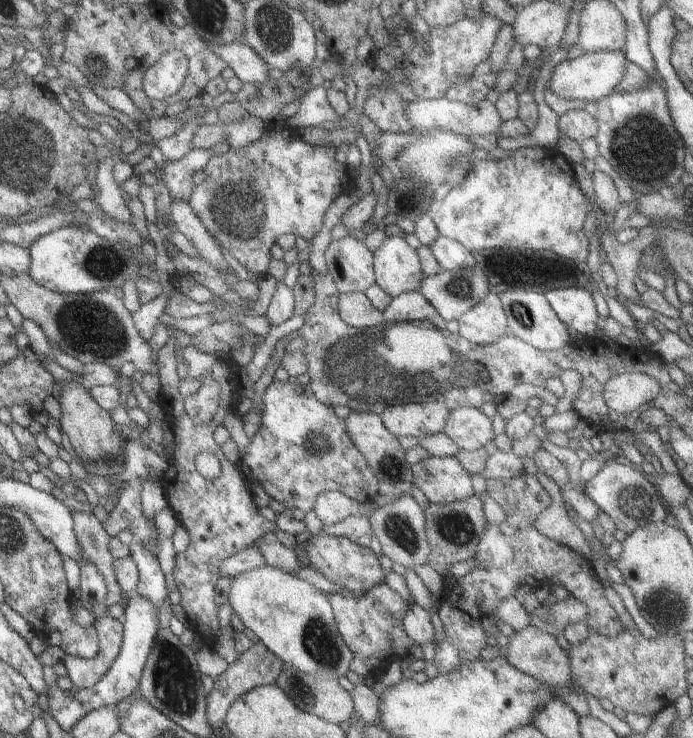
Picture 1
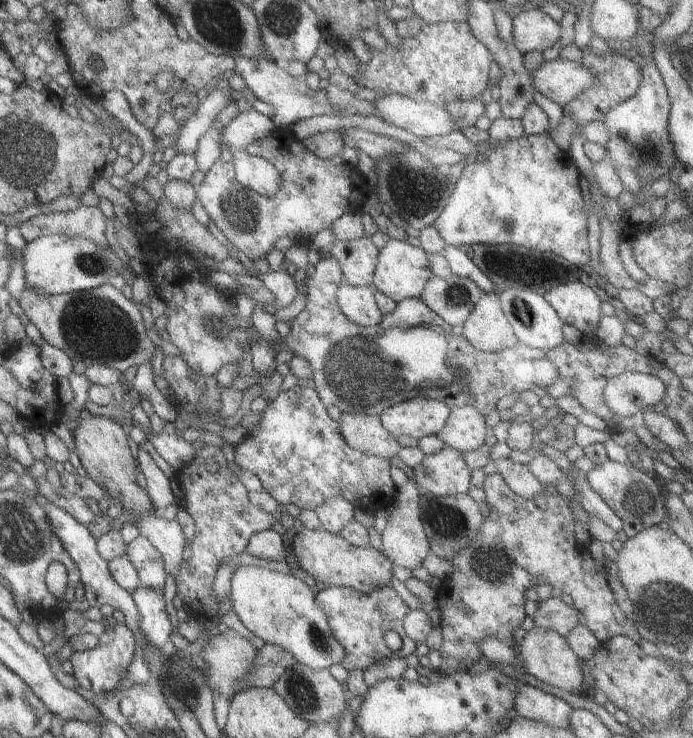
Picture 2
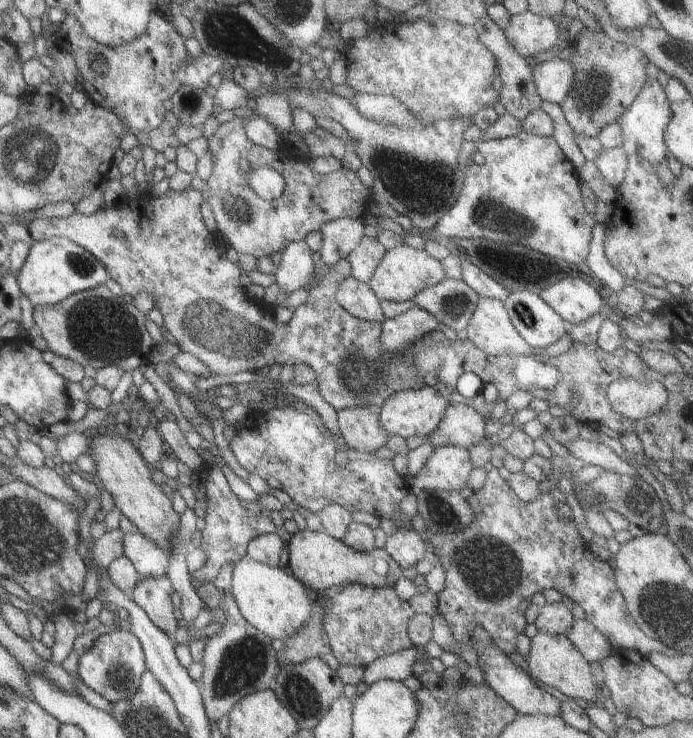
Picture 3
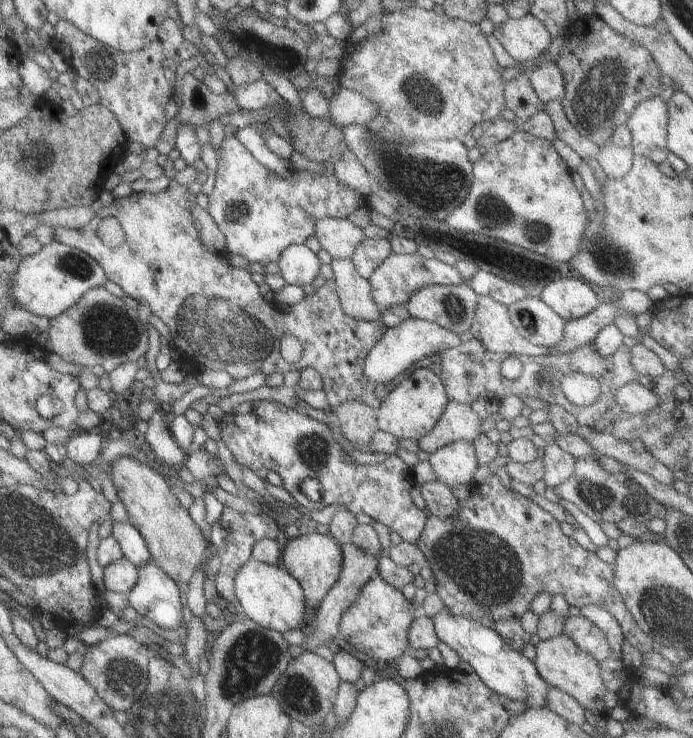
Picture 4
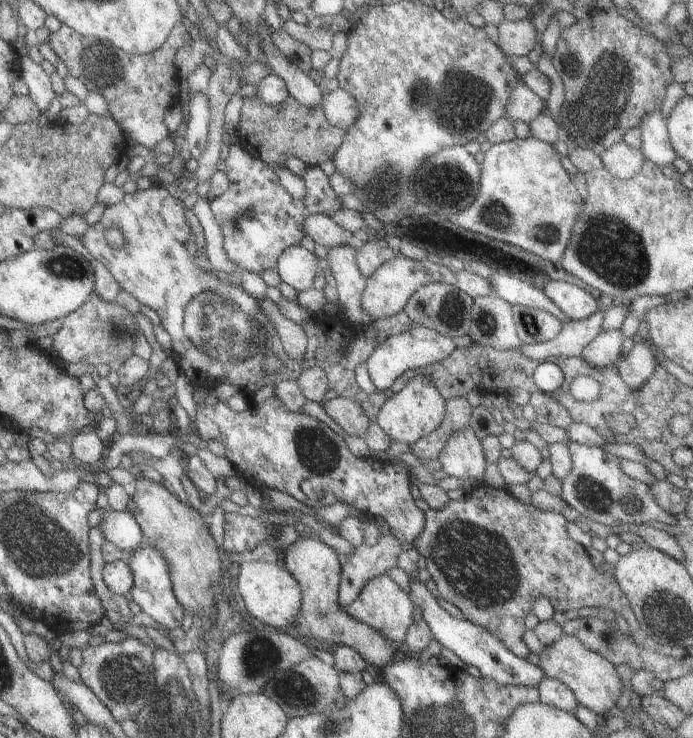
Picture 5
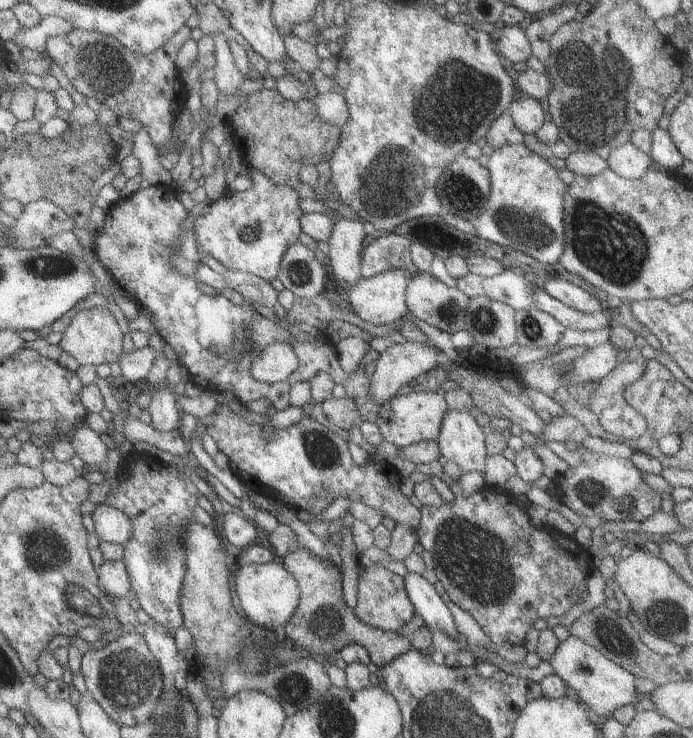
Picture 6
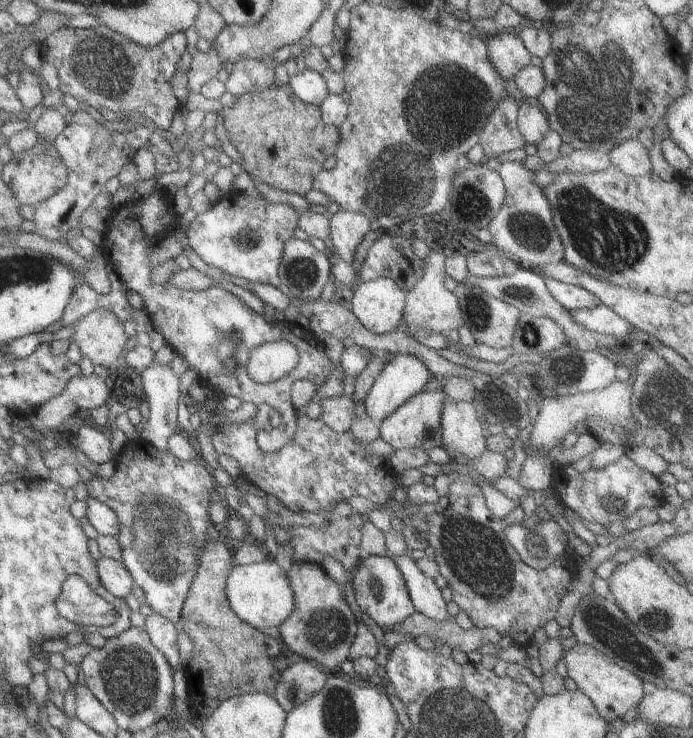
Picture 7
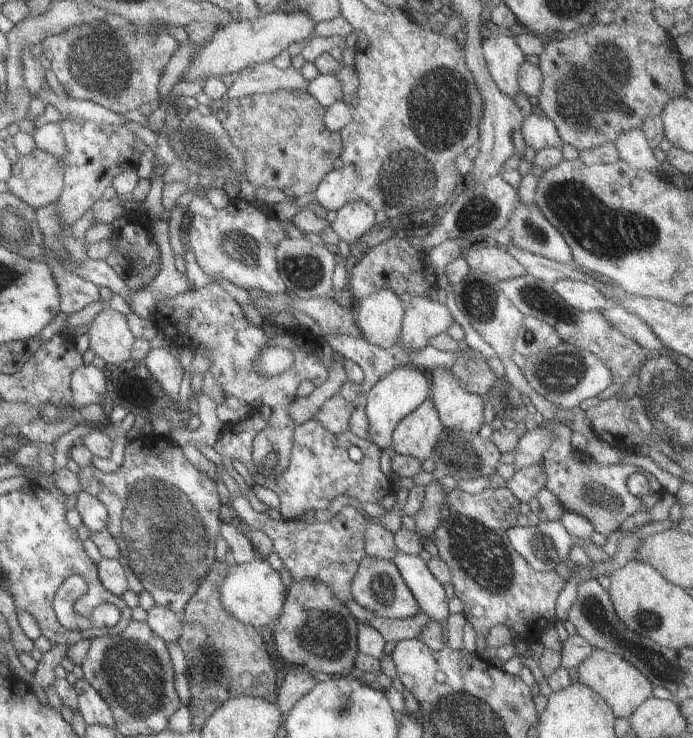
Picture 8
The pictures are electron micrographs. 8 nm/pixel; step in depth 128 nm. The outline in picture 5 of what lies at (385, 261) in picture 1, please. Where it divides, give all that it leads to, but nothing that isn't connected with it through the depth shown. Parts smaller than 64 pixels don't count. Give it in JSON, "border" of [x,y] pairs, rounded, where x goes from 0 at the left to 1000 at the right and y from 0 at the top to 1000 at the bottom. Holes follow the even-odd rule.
{"border":[[[567,347],[564,352],[553,355],[532,375],[528,377],[527,390],[521,396],[521,417],[537,434],[541,431],[564,428],[582,420],[590,401],[605,392],[605,388],[622,382],[642,383],[658,393],[671,396],[683,404],[690,400],[709,398],[709,388],[700,377],[691,377],[685,371],[667,366],[648,366],[642,360],[625,358],[619,354],[605,354],[582,347]]]}

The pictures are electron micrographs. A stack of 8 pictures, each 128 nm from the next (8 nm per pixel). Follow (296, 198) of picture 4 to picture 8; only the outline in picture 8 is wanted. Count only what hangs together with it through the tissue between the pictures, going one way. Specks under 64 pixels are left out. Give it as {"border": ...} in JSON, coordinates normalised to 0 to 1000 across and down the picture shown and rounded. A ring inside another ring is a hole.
{"border":[[[342,266],[328,275],[325,282],[313,283],[303,294],[287,291],[276,293],[268,308],[270,325],[274,339],[280,344],[284,360],[300,374],[299,379],[307,382],[312,378],[329,379],[335,386],[361,393],[371,390],[384,401],[385,398],[408,398],[414,396],[408,381],[400,371],[395,336],[401,325],[413,320],[407,304],[418,304],[418,298],[410,298],[392,286],[392,280],[378,276],[365,278],[356,271]]]}

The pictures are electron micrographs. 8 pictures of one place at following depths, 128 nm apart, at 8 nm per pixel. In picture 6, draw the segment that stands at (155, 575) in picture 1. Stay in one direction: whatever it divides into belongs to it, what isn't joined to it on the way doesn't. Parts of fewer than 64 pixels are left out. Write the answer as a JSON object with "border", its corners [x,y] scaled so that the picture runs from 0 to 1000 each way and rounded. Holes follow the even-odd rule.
{"border":[[[150,682],[137,684],[128,696],[134,706],[136,724],[143,733],[176,737],[186,729],[190,713],[177,692]]]}

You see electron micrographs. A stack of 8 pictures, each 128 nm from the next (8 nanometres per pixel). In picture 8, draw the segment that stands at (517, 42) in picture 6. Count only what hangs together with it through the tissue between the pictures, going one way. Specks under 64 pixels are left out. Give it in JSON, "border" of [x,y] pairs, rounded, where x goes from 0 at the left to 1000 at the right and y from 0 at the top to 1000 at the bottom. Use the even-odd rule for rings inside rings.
{"border":[[[706,49],[696,54],[696,77],[711,114],[736,134],[749,125],[746,102],[749,88],[758,81],[753,68],[740,50]]]}

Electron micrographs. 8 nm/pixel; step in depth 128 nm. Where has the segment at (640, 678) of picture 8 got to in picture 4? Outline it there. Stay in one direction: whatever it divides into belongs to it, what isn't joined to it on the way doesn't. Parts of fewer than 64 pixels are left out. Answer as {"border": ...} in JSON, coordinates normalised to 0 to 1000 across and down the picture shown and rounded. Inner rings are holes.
{"border":[[[811,856],[786,867],[776,866],[771,877],[772,890],[766,897],[772,901],[775,913],[792,931],[817,938],[837,958],[850,962],[856,972],[874,966],[870,943],[876,935],[867,923],[864,898],[853,892],[851,886],[835,881],[835,877]]]}

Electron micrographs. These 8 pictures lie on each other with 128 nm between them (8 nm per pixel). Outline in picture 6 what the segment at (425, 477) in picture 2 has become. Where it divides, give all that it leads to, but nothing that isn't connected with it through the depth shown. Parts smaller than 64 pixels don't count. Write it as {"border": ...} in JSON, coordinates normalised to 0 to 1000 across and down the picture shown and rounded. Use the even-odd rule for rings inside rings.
{"border":[[[645,556],[639,562],[633,588],[626,596],[632,617],[651,623],[667,634],[667,640],[691,640],[696,645],[701,610],[701,581],[685,573],[678,557]]]}

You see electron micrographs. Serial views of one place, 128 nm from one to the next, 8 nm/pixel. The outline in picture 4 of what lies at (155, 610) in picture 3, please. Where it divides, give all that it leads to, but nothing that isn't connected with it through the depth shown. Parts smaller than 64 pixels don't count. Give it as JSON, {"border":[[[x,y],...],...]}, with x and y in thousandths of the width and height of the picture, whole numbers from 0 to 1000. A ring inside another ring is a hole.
{"border":[[[218,759],[198,770],[198,786],[183,804],[183,818],[199,835],[253,854],[264,840],[257,794]]]}

